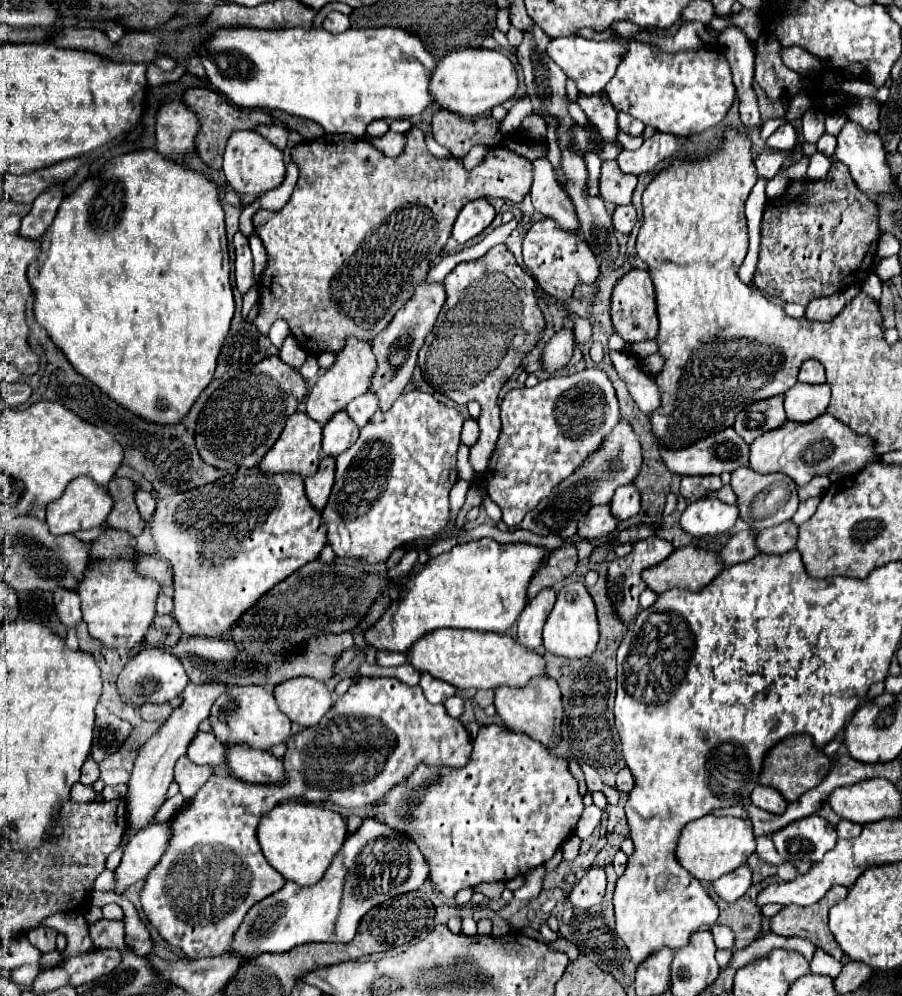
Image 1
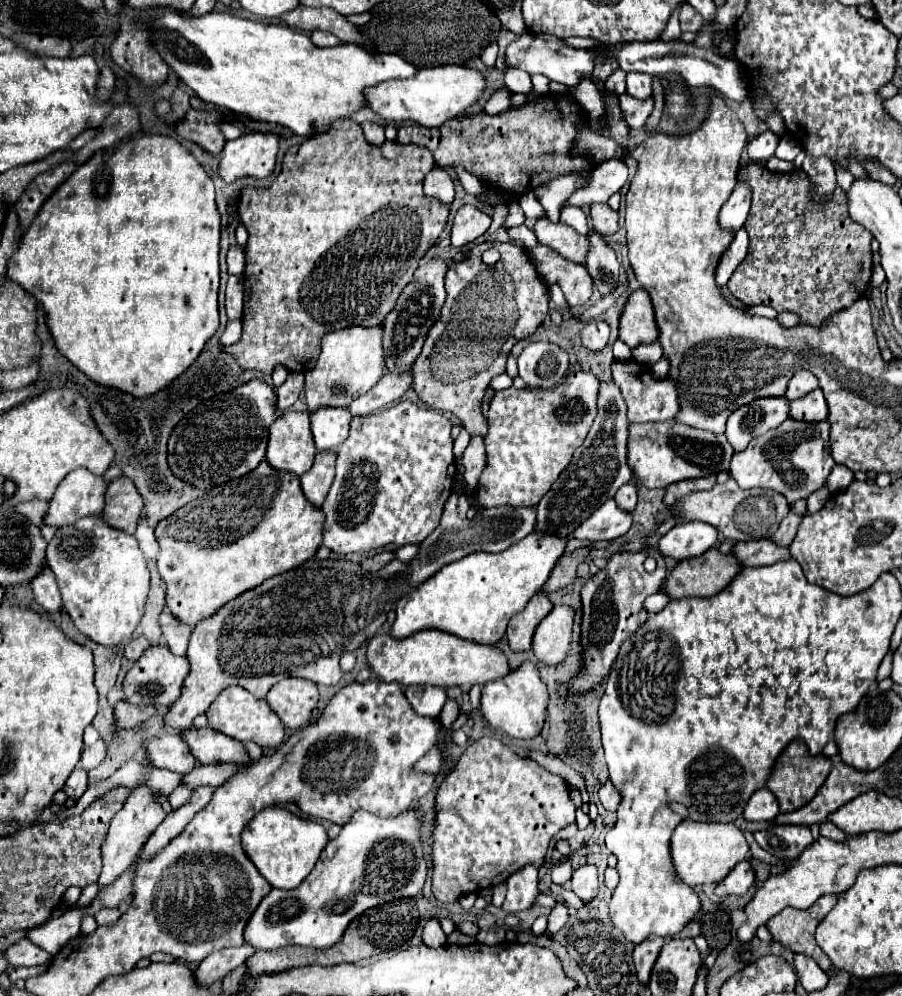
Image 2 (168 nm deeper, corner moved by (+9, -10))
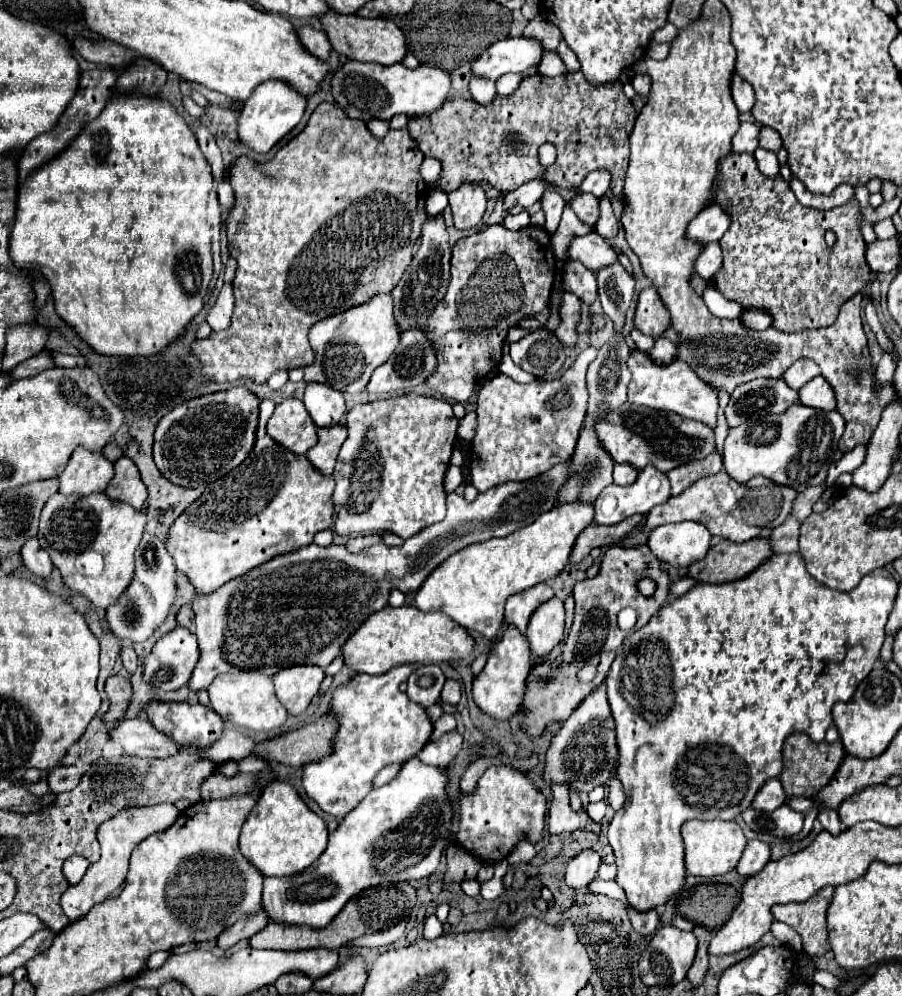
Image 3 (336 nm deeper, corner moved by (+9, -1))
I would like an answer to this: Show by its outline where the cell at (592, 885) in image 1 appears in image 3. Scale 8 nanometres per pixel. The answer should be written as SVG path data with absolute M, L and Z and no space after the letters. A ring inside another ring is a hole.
M582 849L566 867L566 883L574 889L586 887L600 867L600 855L594 849Z

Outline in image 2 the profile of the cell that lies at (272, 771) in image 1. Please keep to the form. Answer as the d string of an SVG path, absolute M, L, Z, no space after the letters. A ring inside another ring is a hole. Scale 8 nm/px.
M212 728L202 730L186 730L182 732L186 736L186 742L190 744L190 750L194 752L196 760L200 764L248 764L250 756L242 742L222 736L220 732L214 732Z

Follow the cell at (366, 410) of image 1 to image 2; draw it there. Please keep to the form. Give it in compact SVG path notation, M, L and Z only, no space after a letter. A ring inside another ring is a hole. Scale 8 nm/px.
M404 372L404 374L384 374L378 384L374 388L370 388L370 392L358 396L350 406L350 414L352 416L364 416L370 414L378 408L388 406L390 402L398 400L408 388L412 386L412 372Z

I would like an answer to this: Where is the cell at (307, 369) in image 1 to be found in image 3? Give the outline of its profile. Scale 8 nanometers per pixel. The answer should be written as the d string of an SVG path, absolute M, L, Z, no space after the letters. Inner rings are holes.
M260 403L260 421L256 431L256 443L250 455L228 475L210 483L200 499L192 503L192 507L178 517L174 527L170 527L170 539L166 543L168 553L174 559L178 571L182 571L198 593L212 593L222 587L226 581L240 577L250 571L258 563L266 563L274 555L284 555L286 551L296 551L304 545L310 545L314 535L322 529L330 529L336 517L332 493L334 493L334 477L320 475L306 459L306 455L296 455L282 445L278 445L266 433L266 421L272 415L274 403Z

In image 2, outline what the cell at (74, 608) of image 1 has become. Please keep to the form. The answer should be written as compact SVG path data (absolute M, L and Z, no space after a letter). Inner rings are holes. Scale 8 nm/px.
M46 568L46 572L34 580L32 584L34 598L36 602L48 612L48 614L58 614L62 610L62 598L60 598L60 588L56 584L54 574Z

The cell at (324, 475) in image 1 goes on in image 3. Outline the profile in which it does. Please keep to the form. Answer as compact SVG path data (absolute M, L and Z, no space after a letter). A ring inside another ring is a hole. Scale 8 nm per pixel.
M330 425L318 429L318 443L306 453L312 465L324 473L330 475L334 471L336 455L346 439L346 427L344 425Z

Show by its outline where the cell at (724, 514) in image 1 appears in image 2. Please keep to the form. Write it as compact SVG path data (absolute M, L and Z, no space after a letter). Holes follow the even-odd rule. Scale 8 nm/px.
M690 520L676 524L668 534L664 534L658 542L658 548L664 556L674 560L694 558L710 550L718 540L718 530L700 520Z

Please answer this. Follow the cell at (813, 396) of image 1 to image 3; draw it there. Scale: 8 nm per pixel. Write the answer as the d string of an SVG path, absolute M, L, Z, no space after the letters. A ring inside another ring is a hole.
M818 375L810 383L806 383L806 387L800 389L800 403L814 409L830 411L836 409L836 395L830 383L822 375Z

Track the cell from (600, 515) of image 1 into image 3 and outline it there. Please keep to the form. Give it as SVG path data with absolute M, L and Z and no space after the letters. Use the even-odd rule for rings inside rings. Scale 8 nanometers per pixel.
M646 465L638 473L638 479L634 481L634 485L628 485L628 487L610 485L602 491L602 495L594 503L594 509L596 509L594 523L596 525L614 525L614 523L620 523L632 515L648 513L652 507L666 503L666 499L670 499L670 481L668 481L666 473L658 471L654 465Z

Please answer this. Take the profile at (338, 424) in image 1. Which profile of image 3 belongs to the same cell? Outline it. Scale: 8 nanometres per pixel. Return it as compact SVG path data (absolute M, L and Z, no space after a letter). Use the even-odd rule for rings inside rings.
M308 383L304 391L304 405L318 427L330 427L344 421L346 401L342 393L322 383Z

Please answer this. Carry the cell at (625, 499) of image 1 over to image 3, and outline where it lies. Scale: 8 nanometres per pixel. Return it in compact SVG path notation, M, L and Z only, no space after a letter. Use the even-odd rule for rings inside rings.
M616 463L614 465L614 483L616 485L632 485L636 481L638 469L630 463Z

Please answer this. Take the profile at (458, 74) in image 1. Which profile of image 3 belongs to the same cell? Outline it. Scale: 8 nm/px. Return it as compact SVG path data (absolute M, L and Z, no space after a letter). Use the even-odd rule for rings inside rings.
M346 61L330 75L330 93L336 105L350 119L392 119L398 113L408 117L412 115L428 115L436 111L450 91L450 77L428 65L420 65L418 69L408 69L402 63L398 65L380 65L380 63L362 63L362 61Z

